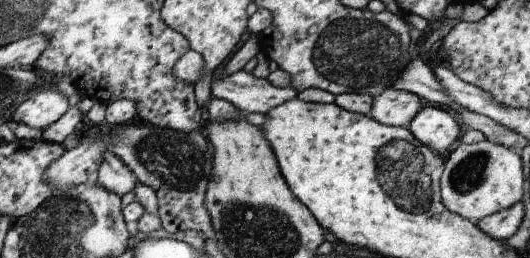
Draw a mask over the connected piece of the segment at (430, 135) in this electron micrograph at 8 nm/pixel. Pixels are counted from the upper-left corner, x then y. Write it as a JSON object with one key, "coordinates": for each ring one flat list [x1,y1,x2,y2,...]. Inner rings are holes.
{"coordinates":[[425,106,408,124,407,128,421,144,433,147,437,152,448,153,449,146,461,134,459,120,455,120,447,110,437,106]]}

